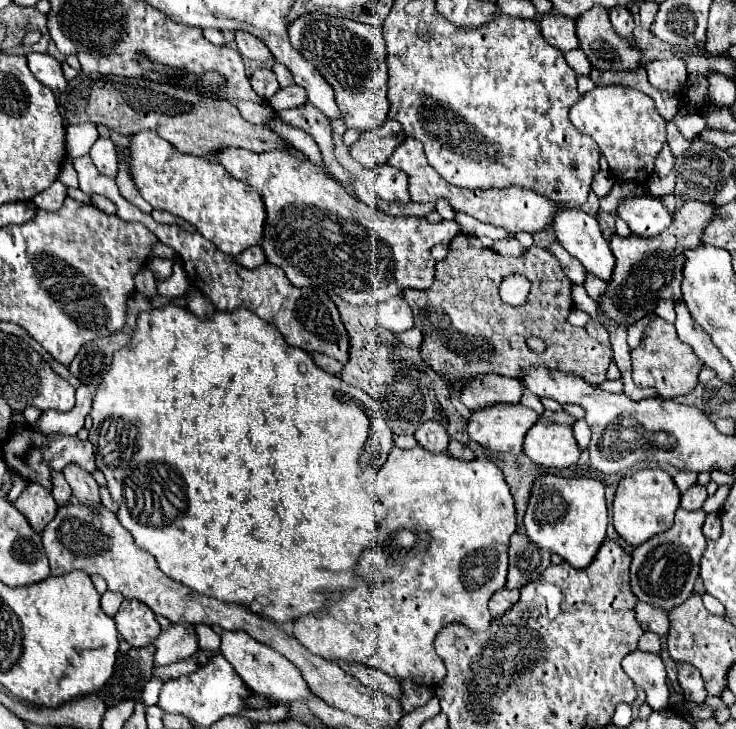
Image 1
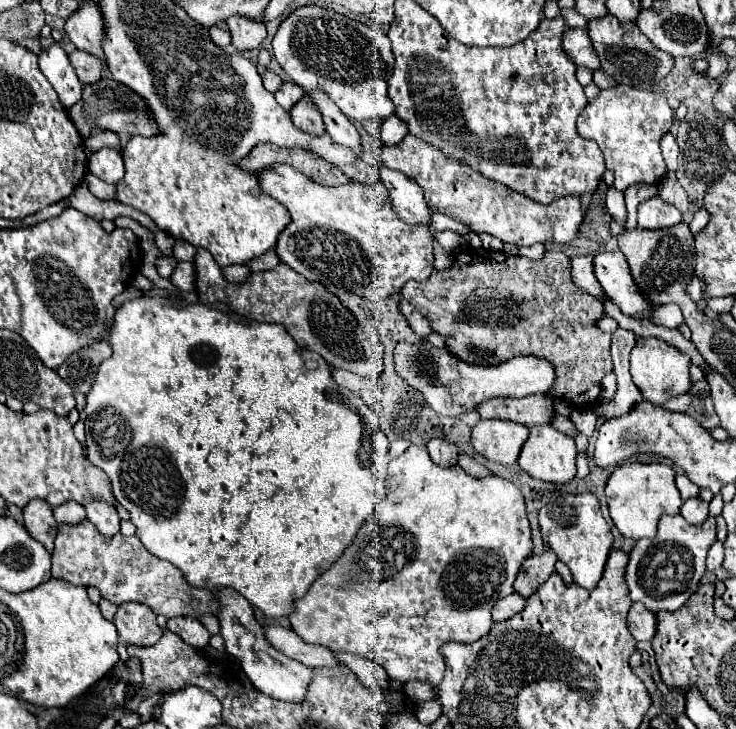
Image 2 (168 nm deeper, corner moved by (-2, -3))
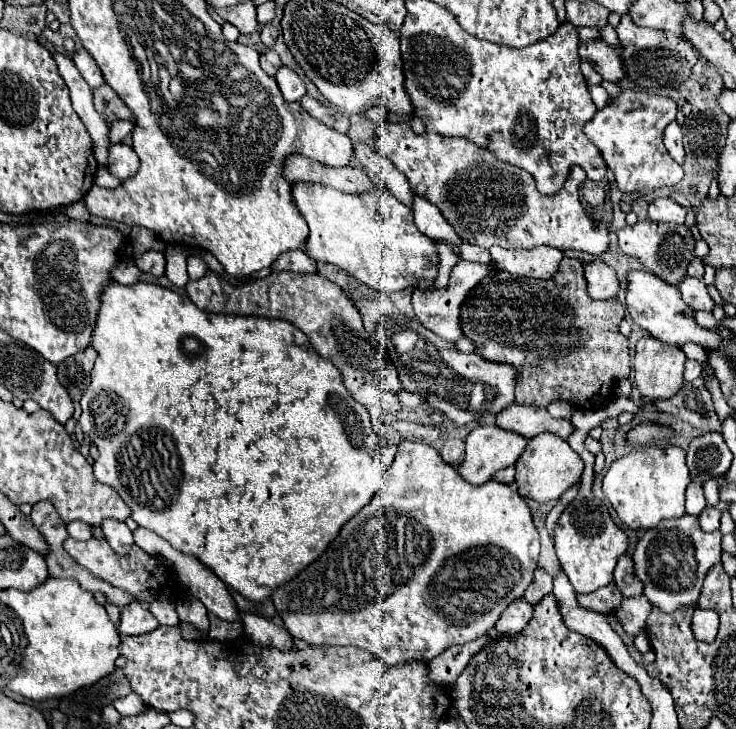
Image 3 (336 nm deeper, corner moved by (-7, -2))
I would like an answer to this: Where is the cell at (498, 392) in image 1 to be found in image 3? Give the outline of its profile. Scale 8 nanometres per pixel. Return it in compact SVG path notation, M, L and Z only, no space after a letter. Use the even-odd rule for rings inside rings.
M511 402L497 414L497 426L519 432L525 438L533 438L541 432L553 432L561 438L567 438L573 432L573 424L569 420L555 420L547 408L523 406L519 402Z

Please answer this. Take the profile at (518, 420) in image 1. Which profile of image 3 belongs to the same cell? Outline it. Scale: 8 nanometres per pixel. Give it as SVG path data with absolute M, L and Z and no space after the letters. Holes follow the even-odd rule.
M477 426L467 436L465 444L465 460L459 466L459 472L467 482L483 484L493 472L517 462L525 450L527 438L499 426Z

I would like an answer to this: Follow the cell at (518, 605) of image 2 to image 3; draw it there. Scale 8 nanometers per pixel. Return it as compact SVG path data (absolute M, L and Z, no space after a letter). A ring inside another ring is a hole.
M517 598L515 602L511 602L511 606L507 606L507 610L501 614L499 622L495 624L497 632L507 632L507 634L517 634L519 630L523 630L523 626L527 626L527 622L531 620L533 614L533 606L527 604L525 598Z

